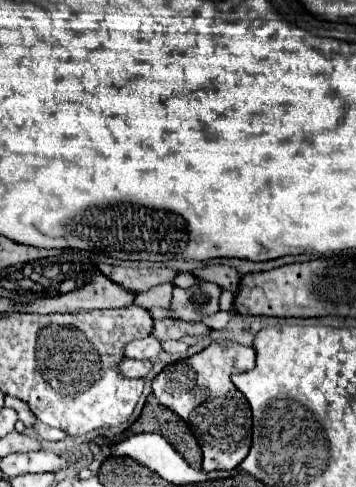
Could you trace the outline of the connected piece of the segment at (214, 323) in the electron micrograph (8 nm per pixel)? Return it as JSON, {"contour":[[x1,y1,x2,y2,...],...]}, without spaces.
{"contour":[[216,312,216,316,208,316,208,318,202,318,202,320,196,320,196,322,202,322,204,326,212,328,212,330,220,330,228,324,228,320,232,318,234,312]]}

